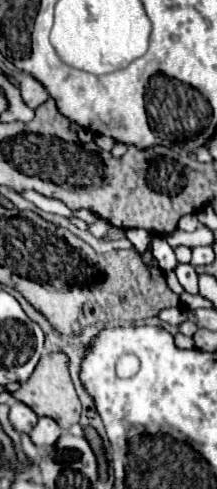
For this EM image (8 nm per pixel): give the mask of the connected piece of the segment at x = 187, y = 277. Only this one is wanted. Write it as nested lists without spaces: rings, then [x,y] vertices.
[[[179,263],[175,267],[175,273],[177,273],[177,279],[187,293],[197,293],[197,273],[195,273],[191,263],[185,263],[185,265]]]

